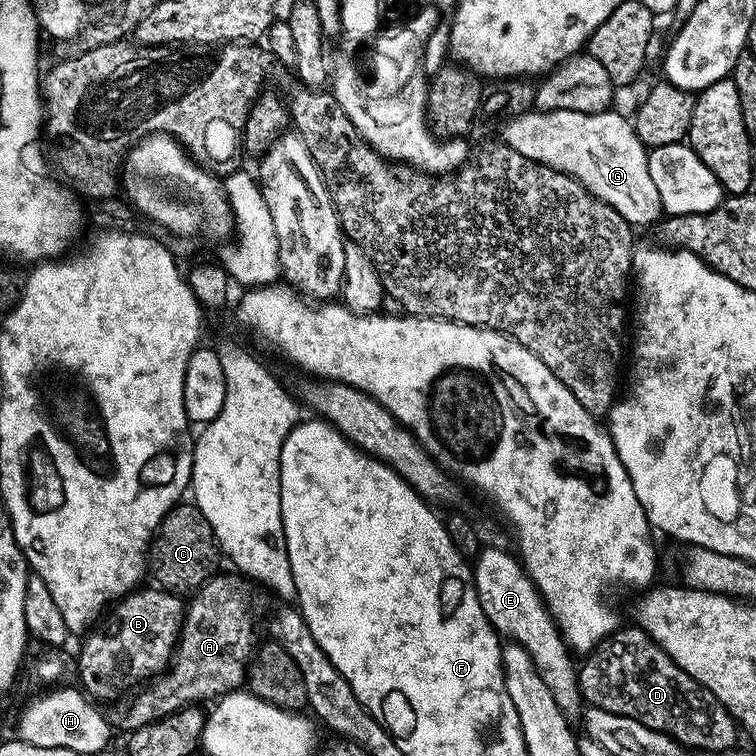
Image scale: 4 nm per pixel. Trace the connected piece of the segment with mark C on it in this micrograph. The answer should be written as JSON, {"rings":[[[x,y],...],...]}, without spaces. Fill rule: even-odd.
{"rings":[[[177,503],[156,527],[152,543],[148,546],[146,568],[150,576],[156,579],[153,581],[165,592],[192,594],[217,571],[216,563],[222,560],[222,553],[210,522],[206,522],[206,518],[196,509],[195,503],[184,503]]]}

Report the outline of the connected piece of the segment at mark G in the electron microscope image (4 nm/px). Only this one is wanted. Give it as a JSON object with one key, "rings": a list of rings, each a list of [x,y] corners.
{"rings":[[[616,111],[524,112],[505,123],[501,139],[523,157],[574,177],[586,191],[618,210],[628,224],[655,225],[664,208],[658,189],[650,178],[647,145],[638,139],[635,125]]]}

